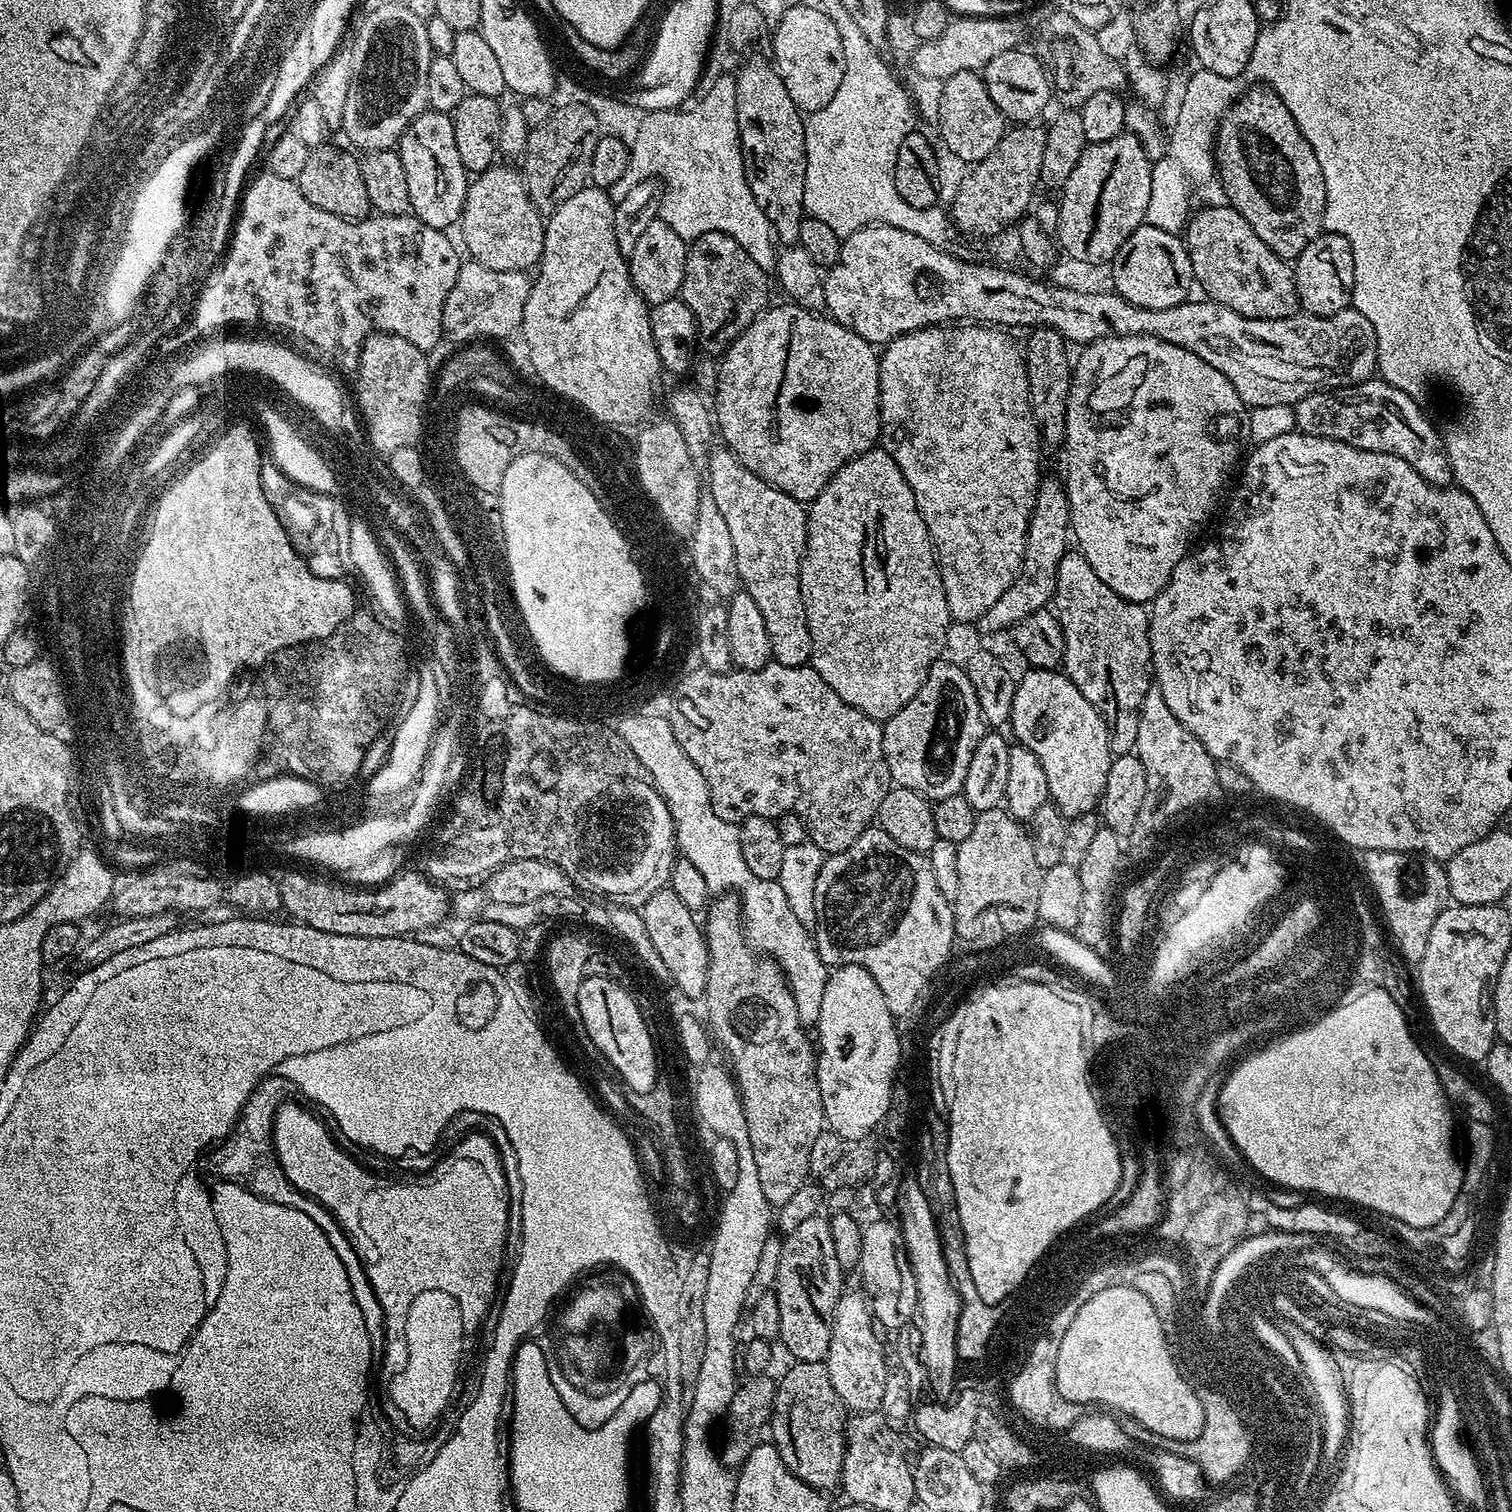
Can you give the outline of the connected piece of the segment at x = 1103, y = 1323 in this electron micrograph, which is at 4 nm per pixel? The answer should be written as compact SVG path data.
M1114 1286L1094 1294L1094 1298L1074 1314L1074 1322L1070 1322L1070 1330L1066 1330L1066 1338L1062 1338L1062 1346L1058 1349L1056 1385L1062 1398L1081 1406L1105 1404L1108 1408L1117 1408L1117 1413L1132 1416L1161 1441L1198 1438L1204 1426L1202 1403L1180 1372L1168 1365L1168 1355L1162 1354L1162 1330L1154 1306L1139 1290Z

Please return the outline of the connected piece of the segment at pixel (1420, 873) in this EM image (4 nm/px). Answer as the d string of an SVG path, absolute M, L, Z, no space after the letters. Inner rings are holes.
M1370 850L1369 852L1363 853L1362 859L1364 859L1364 866L1362 864L1362 876L1366 881L1367 887L1370 889L1371 895L1376 895L1376 900L1380 903L1380 908L1384 911L1384 920L1388 923L1388 930L1386 928L1387 935L1390 937L1392 935L1392 940L1396 943L1394 946L1395 951L1399 953L1401 957L1409 965L1412 966L1419 965L1422 954L1426 954L1426 942L1430 942L1430 928L1434 926L1434 922L1438 918L1438 914L1442 914L1442 910L1449 907L1450 897L1448 895L1448 869L1445 867L1441 861L1430 858L1429 856L1421 856L1418 852L1395 852L1394 850Z

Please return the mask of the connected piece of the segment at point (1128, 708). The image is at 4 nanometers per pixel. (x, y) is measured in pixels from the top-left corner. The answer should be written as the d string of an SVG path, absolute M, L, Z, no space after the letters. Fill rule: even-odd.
M1069 550L1065 552L1062 562L1058 562L1054 615L1064 635L1064 675L1076 683L1082 698L1086 698L1086 702L1090 702L1090 706L1094 706L1094 710L1098 710L1106 722L1112 755L1129 755L1136 747L1140 707L1144 705L1144 697L1150 691L1152 651L1148 633L1149 609L1114 594L1114 590L1110 590L1110 586L1106 586L1106 582L1094 574L1094 566L1086 562L1080 551Z

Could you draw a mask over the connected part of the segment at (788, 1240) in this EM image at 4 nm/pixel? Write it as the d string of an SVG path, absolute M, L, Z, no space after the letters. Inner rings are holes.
M817 1214L798 1222L793 1232L783 1237L781 1262L774 1291L778 1298L778 1310L782 1313L782 1330L779 1343L796 1362L821 1363L827 1361L832 1333L832 1315L836 1303L845 1291L845 1269L838 1266L834 1254L834 1238L830 1238L830 1226L823 1215Z

